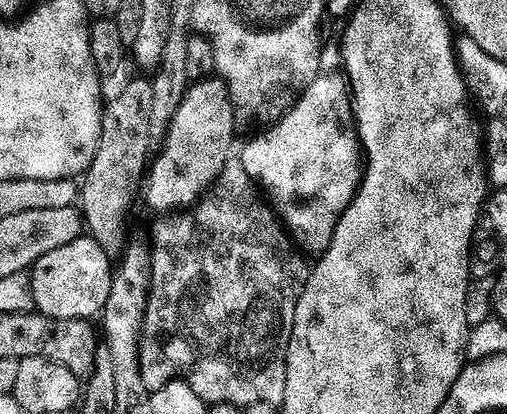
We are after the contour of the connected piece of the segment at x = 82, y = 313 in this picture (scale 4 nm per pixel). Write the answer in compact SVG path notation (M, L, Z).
M79 237L68 241L68 245L60 245L60 249L44 253L44 257L30 266L28 274L34 310L39 315L93 320L108 300L115 272L112 270L111 256L95 239Z

